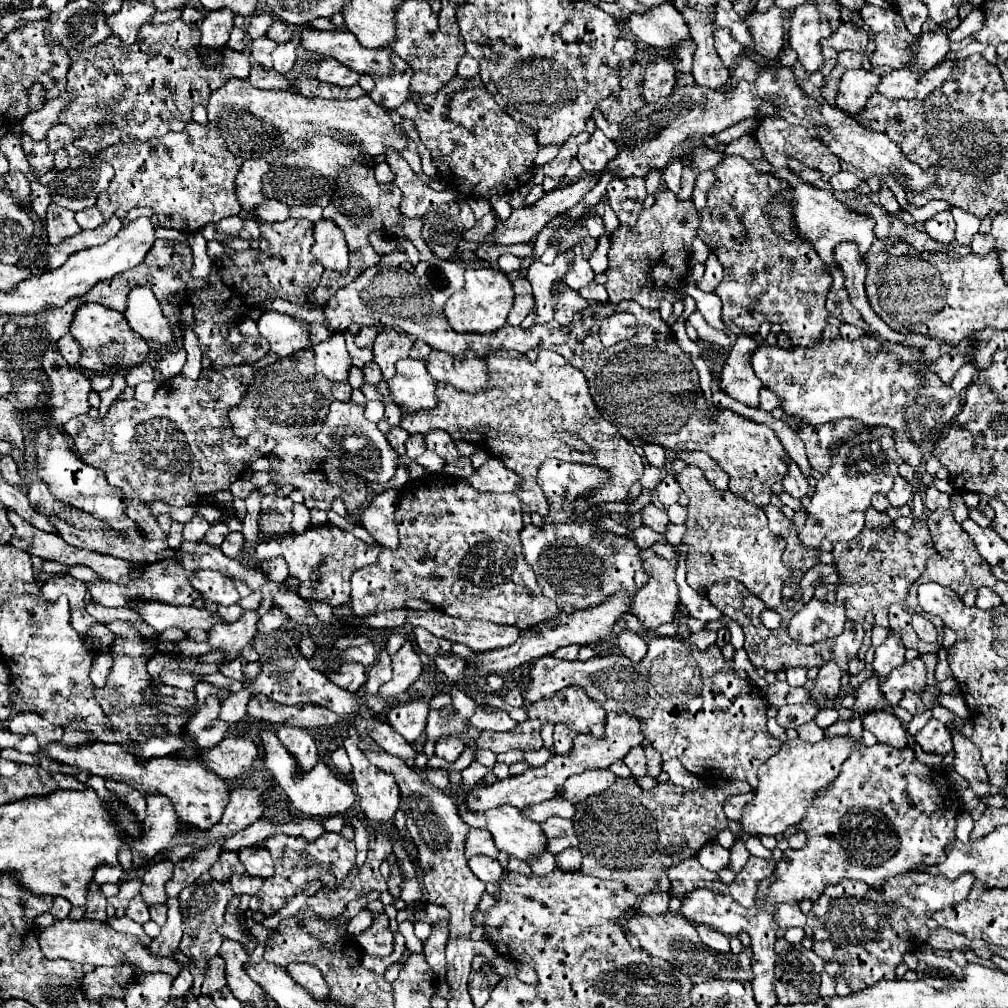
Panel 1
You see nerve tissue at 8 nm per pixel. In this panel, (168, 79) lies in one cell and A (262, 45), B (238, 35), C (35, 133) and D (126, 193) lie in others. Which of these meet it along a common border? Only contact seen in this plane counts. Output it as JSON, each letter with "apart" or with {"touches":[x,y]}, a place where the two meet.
{"A":{"touches":[250,56]},"B":{"touches":[234,49]},"C":{"touches":[66,105]},"D":{"touches":[144,140]}}

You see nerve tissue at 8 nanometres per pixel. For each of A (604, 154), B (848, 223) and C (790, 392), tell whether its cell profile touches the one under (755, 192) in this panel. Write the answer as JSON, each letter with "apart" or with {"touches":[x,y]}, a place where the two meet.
{"A":"apart","B":{"touches":[803,236]},"C":{"touches":[808,345]}}

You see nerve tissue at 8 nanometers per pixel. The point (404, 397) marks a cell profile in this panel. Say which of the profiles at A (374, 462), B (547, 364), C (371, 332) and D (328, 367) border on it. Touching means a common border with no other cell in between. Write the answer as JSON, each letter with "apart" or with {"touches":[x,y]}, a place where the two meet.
{"A":"apart","B":{"touches":[425,409]},"C":"apart","D":"apart"}

